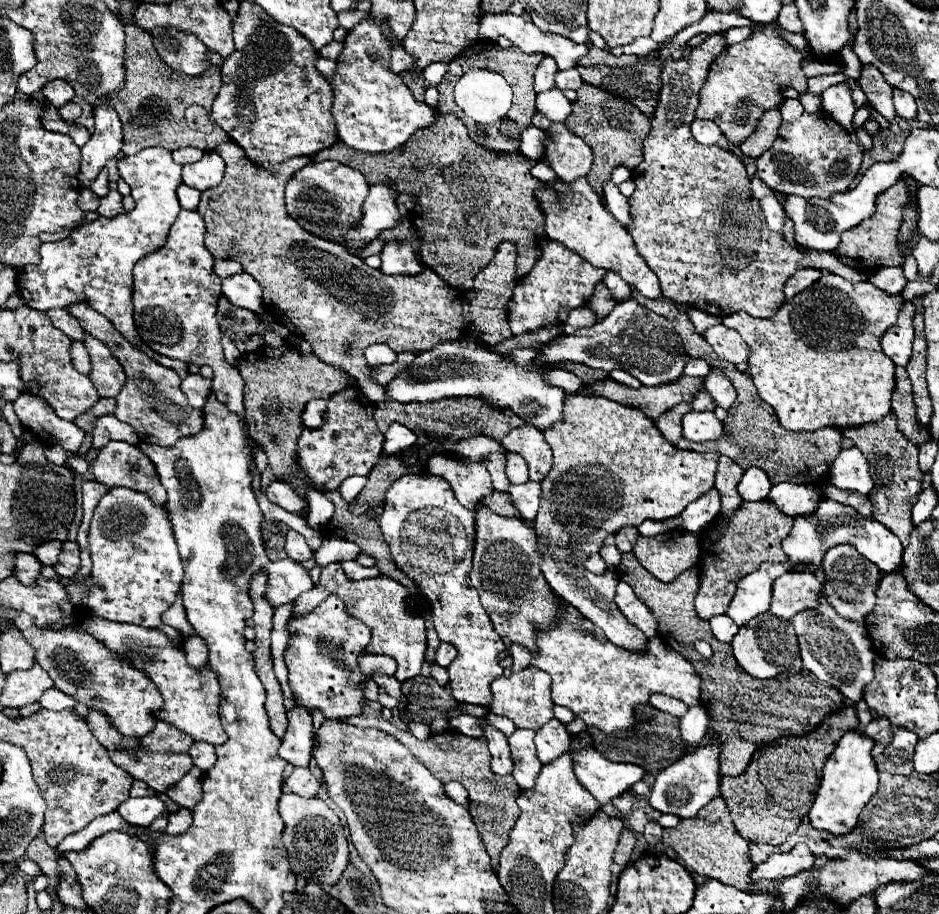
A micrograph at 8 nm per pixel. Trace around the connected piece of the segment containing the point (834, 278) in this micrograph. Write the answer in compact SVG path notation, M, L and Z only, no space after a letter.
M827 272L815 284L805 288L801 294L793 296L791 300L785 300L785 304L777 310L777 314L773 318L763 320L763 318L753 318L747 312L735 312L731 316L725 316L723 324L727 328L737 330L743 336L743 340L747 342L747 346L751 350L747 364L749 364L751 378L753 378L753 382L757 386L757 392L761 396L761 400L765 400L775 410L775 414L779 418L779 424L785 430L819 430L819 428L827 428L827 426L833 426L833 428L857 428L857 426L881 420L891 410L891 394L895 390L895 364L881 350L881 338L889 328L893 328L897 324L897 318L899 318L899 312L901 312L903 304L905 304L905 300L903 300L901 294L887 294L887 292L883 292L881 288L877 288L869 280L849 282L849 280L845 280L845 278L837 276L837 274Z

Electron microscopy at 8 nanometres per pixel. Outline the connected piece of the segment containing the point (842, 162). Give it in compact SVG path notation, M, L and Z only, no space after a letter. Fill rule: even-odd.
M827 112L803 114L795 122L783 122L773 146L757 158L757 176L781 194L799 194L809 198L831 198L837 192L847 192L859 174L863 150L851 140L851 134L841 128Z

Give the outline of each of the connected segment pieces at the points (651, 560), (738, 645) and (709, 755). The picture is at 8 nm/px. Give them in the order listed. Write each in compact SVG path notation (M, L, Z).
M673 530L653 538L639 536L633 552L645 570L657 580L669 582L697 564L699 538L689 530Z
M765 612L753 618L749 624L741 626L739 632L731 640L731 646L741 668L749 672L753 678L765 680L765 678L773 678L779 674L797 674L803 668L793 624L787 620L781 620L779 616L771 612Z
M717 734L707 740L703 746L695 746L691 752L687 752L681 760L673 762L669 768L661 770L657 774L649 804L659 812L677 814L681 818L691 818L713 798L721 796L719 788L719 754L721 754L721 740Z

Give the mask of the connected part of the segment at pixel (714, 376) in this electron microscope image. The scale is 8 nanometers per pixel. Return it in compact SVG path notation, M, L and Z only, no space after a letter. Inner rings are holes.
M711 370L709 376L705 378L705 388L711 394L715 406L719 406L719 408L729 410L731 404L735 402L735 388L723 372Z

